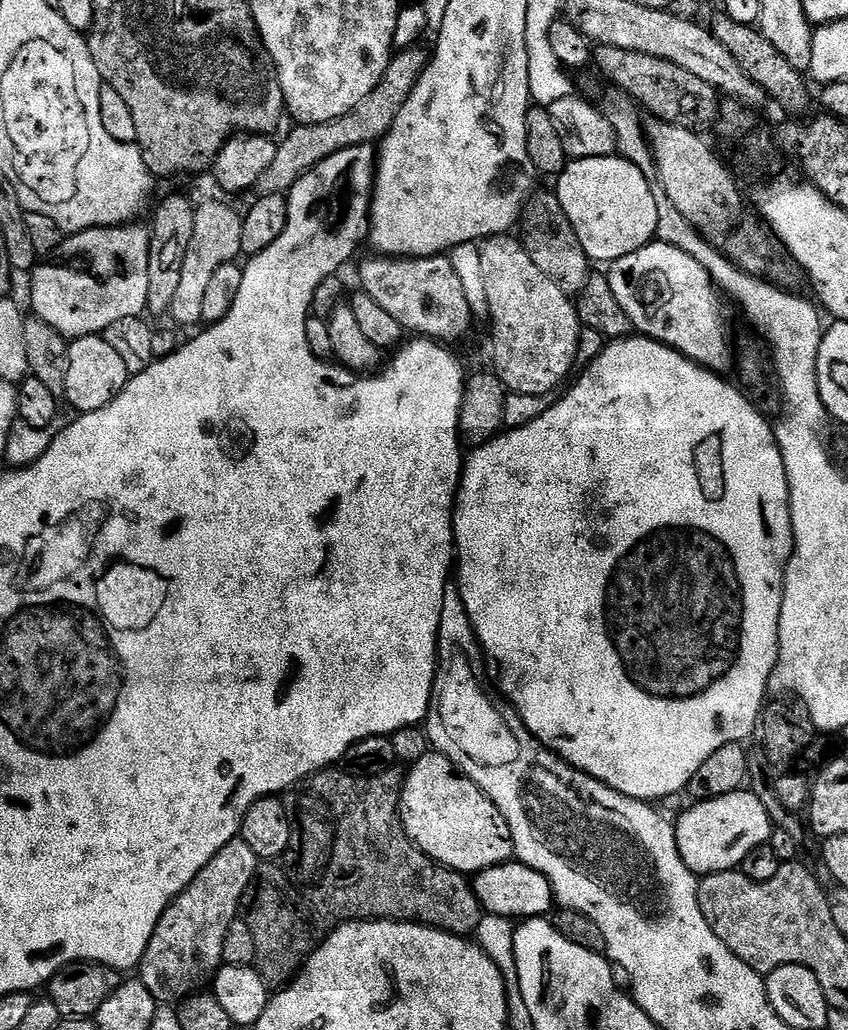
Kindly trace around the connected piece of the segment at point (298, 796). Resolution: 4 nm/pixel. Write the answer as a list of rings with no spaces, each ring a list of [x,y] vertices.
[[[399,767],[386,770],[386,774],[374,774],[370,778],[358,778],[346,774],[342,770],[325,770],[306,777],[294,788],[289,788],[283,797],[286,814],[290,818],[290,846],[286,853],[286,871],[292,885],[300,891],[305,904],[317,917],[329,916],[332,922],[347,922],[349,920],[396,920],[400,924],[424,924],[428,928],[437,928],[455,936],[471,937],[478,930],[478,922],[482,922],[485,910],[478,902],[476,891],[472,889],[472,881],[463,872],[456,872],[452,868],[444,868],[434,862],[423,852],[406,834],[400,817],[400,795],[404,789],[405,773]]]

